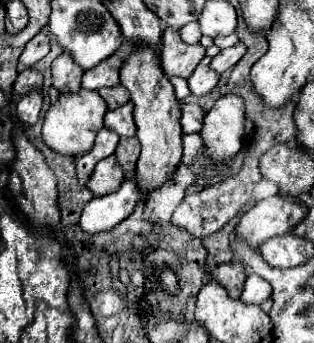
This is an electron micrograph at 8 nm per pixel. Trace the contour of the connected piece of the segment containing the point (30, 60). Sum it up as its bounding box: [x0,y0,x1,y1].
[20,33,50,67]

